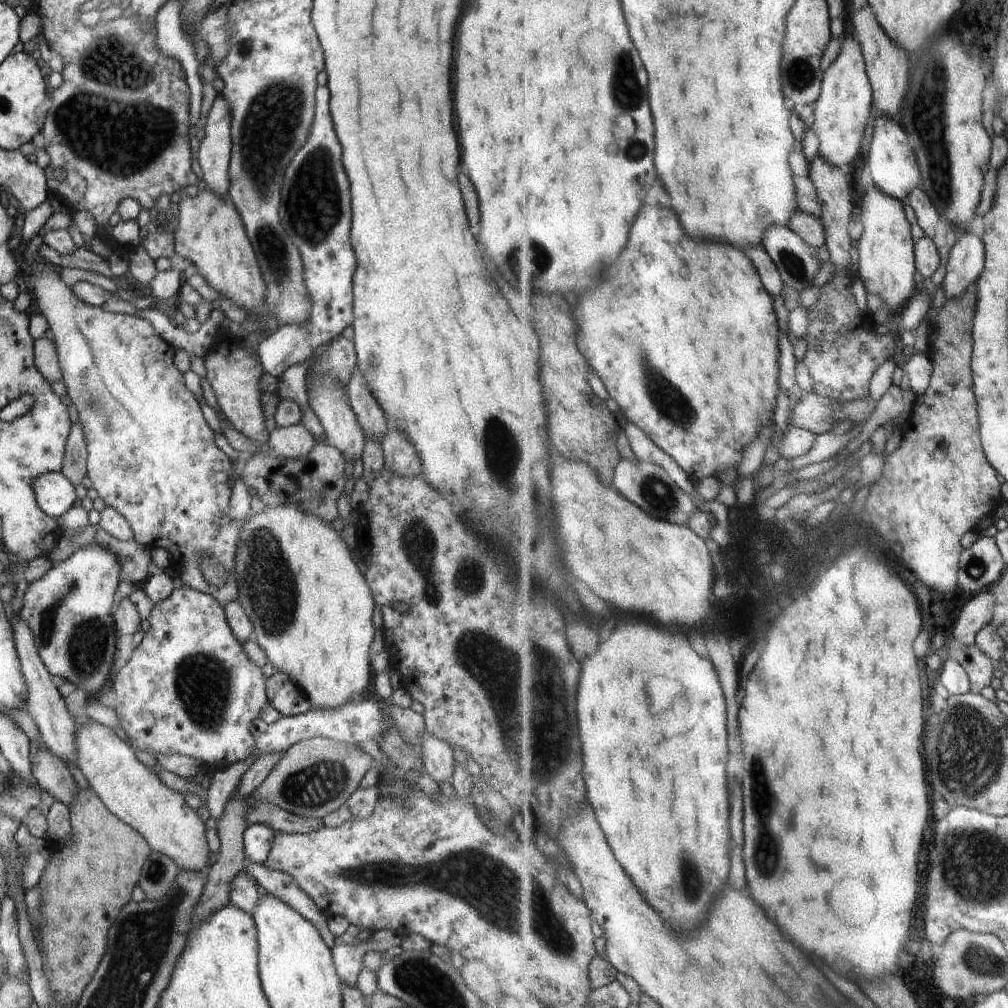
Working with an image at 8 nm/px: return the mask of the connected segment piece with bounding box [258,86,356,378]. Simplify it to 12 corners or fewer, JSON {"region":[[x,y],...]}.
{"region":[[317,86],[284,171],[284,232],[302,257],[306,324],[264,336],[277,378],[354,320],[350,184]]}

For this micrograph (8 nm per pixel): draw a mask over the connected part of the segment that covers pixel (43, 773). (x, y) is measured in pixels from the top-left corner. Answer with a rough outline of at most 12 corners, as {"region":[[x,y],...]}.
{"region":[[46,745],[34,754],[36,783],[66,806],[79,787],[66,764]]}

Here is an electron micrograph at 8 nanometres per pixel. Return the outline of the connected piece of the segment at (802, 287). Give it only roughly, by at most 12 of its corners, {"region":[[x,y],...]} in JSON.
{"region":[[789,226],[766,228],[764,246],[787,286],[813,286],[818,248]]}

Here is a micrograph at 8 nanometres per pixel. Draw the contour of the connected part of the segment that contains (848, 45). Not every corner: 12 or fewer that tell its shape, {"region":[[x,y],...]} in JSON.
{"region":[[862,42],[825,71],[814,130],[838,168],[862,152],[874,108]]}

